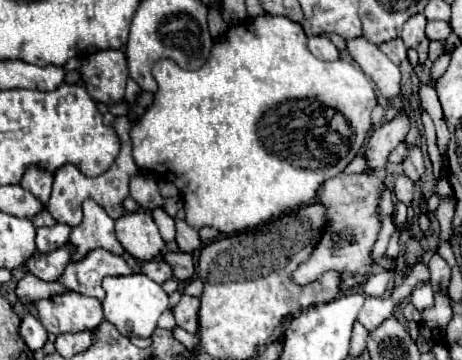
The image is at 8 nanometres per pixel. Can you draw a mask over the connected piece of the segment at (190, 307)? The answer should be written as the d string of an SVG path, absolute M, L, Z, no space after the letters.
M182 294L180 302L172 310L176 324L180 328L188 330L190 334L198 334L198 328L200 328L198 312L200 312L200 298L194 298L194 296L188 296L188 294Z

